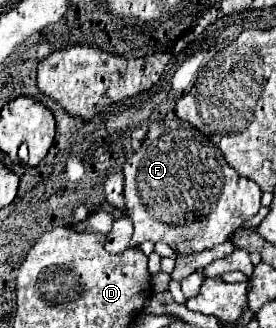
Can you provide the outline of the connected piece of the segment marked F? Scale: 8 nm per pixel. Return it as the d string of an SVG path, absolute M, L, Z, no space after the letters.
M176 116L148 126L140 148L124 164L124 176L126 206L134 222L130 248L150 240L166 242L184 254L198 254L226 242L234 228L260 208L258 184L230 168L208 136Z

